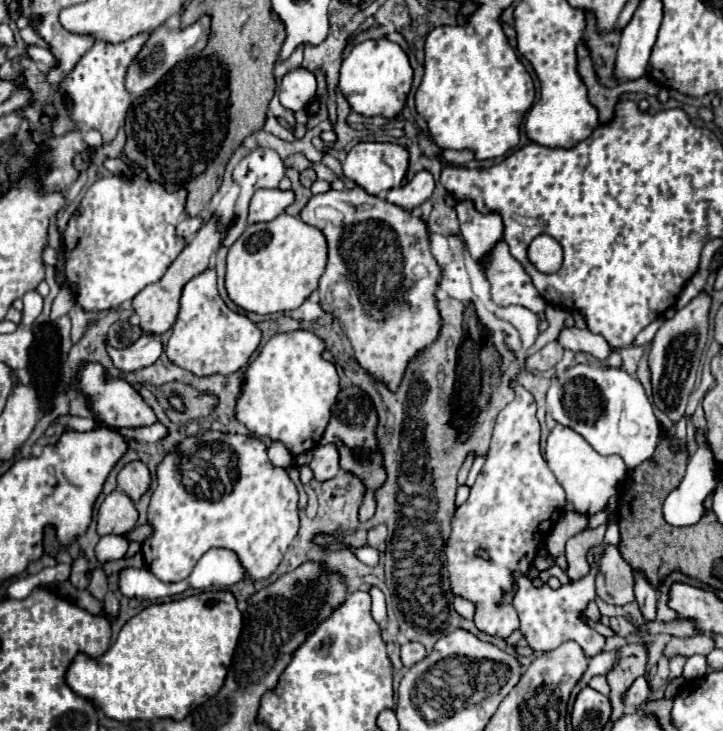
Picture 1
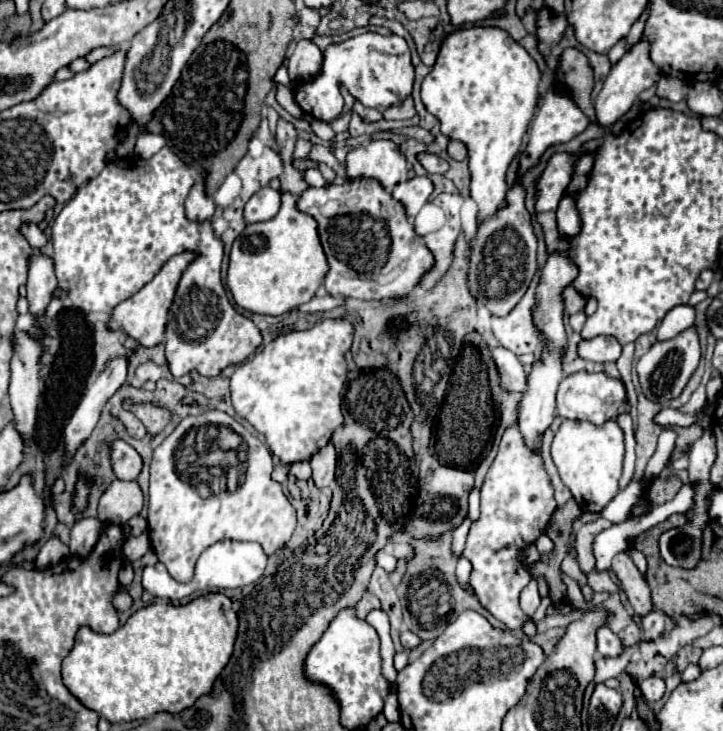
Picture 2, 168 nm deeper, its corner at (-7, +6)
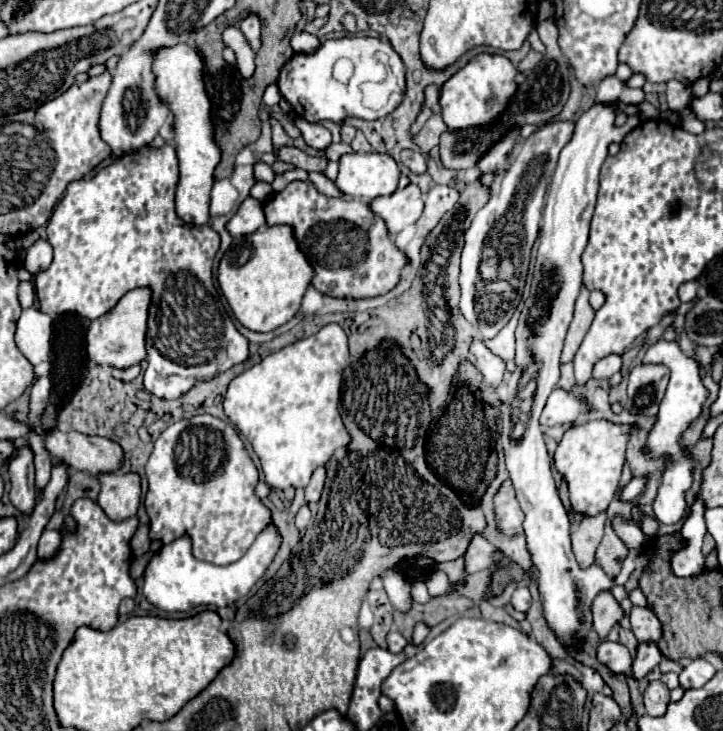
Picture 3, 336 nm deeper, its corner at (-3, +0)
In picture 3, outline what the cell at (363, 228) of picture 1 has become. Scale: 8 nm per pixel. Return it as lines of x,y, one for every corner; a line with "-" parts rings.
291,182
281,194
265,202
267,224
289,224
295,228
299,248
315,268
313,286
335,298
373,298
389,292
401,280
407,256
401,252
383,224
383,218
371,212
367,202
327,198
311,182

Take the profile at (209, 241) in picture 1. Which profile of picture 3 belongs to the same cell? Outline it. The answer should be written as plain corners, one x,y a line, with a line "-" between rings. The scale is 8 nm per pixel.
135,288
127,292
113,310
91,322
87,330
87,354
97,364
129,368
147,358
147,312
151,306
151,288

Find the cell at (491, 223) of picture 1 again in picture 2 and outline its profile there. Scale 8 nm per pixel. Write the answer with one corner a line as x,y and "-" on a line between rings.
462,28
445,38
441,52
433,70
427,74
421,86
421,100
425,108
439,118
441,132
449,138
457,138
467,146
469,170
471,170
471,196
479,206
479,220
491,218
507,194
507,168
515,154
521,150
523,136
535,114
537,104
537,86
541,74
535,60
519,46
507,32
499,28

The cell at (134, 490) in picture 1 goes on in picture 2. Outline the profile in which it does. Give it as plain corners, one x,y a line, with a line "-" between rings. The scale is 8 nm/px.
115,440
111,444
111,464
119,480
135,480
141,472
141,456
125,440

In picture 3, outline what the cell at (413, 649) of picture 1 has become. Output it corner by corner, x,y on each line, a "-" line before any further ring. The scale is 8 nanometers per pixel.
389,632
389,634
387,634
387,644
389,644
389,650
391,650
393,654
399,654
399,652
403,652
403,648
407,646
407,640
405,640
399,632

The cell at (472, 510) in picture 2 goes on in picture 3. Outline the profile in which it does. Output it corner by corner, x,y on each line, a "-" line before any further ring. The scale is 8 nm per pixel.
475,534
463,558
465,558
465,574
473,574
491,568
493,564
501,564
503,560
507,560
507,554
497,546
493,546
483,534

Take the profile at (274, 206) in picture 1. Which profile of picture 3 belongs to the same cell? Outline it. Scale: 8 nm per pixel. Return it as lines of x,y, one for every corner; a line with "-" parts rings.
249,196
239,206
237,214
227,222
227,230
231,232
231,236
245,236
263,228
265,224
267,224
267,218
263,216
263,204
257,198

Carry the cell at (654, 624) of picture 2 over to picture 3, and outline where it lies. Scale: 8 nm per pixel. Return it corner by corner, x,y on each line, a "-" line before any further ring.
639,644
637,656
633,660
633,674
635,678
643,678
647,672
651,672
661,660
661,652
657,644

